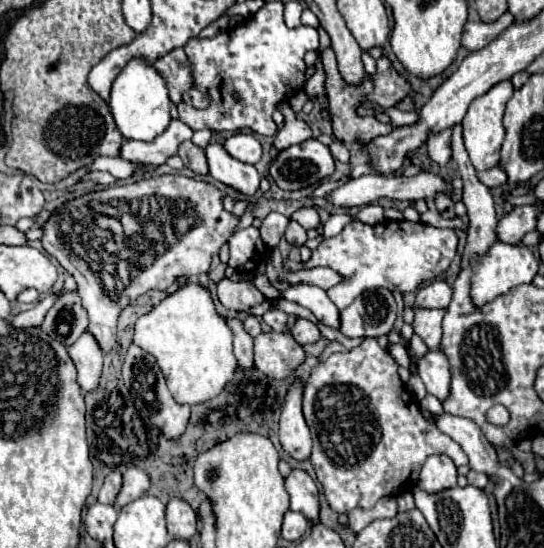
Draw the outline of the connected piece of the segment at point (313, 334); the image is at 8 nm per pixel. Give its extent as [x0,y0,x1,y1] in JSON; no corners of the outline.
[290,319,320,345]

